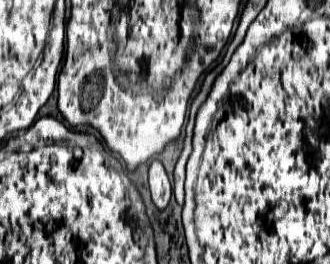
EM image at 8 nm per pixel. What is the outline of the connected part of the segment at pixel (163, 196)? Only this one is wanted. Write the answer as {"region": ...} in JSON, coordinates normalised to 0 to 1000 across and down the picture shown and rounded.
{"region":[[[485,610],[455,617],[455,731],[461,731],[461,761],[473,792],[497,799],[521,746],[521,701]]]}

